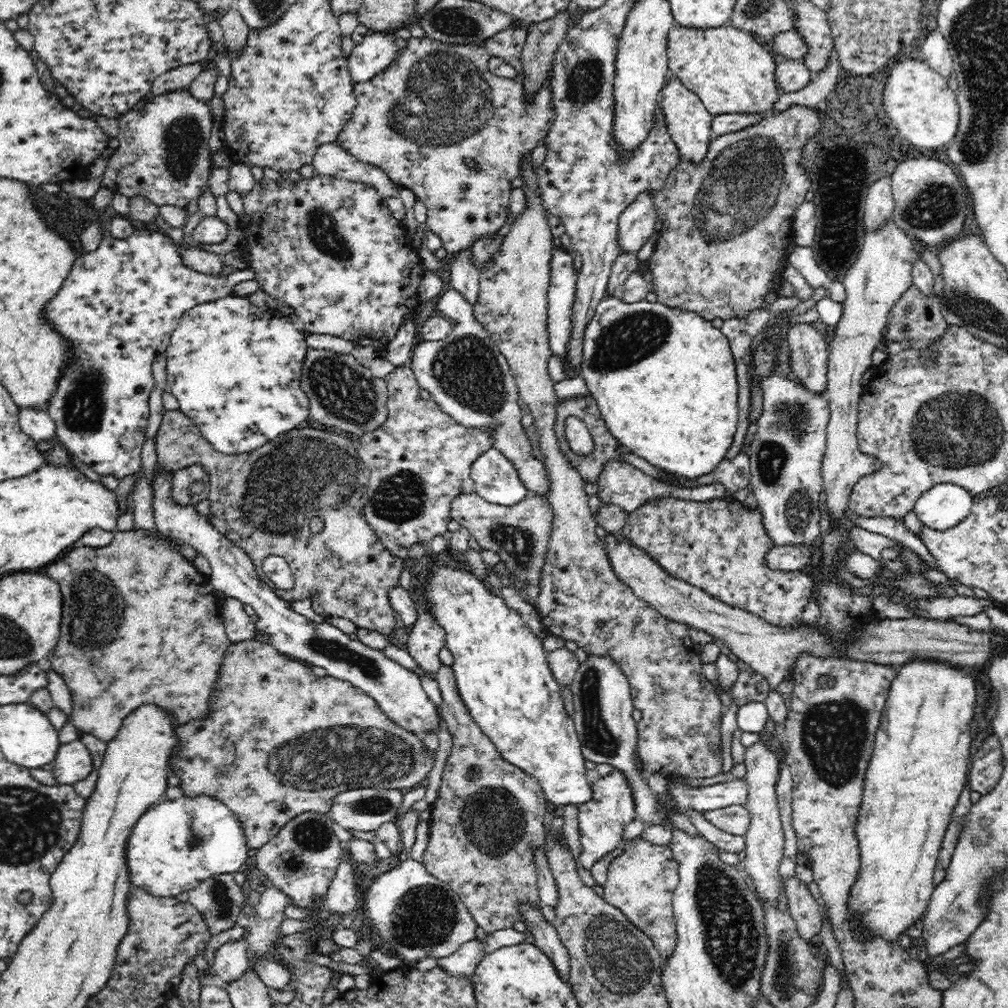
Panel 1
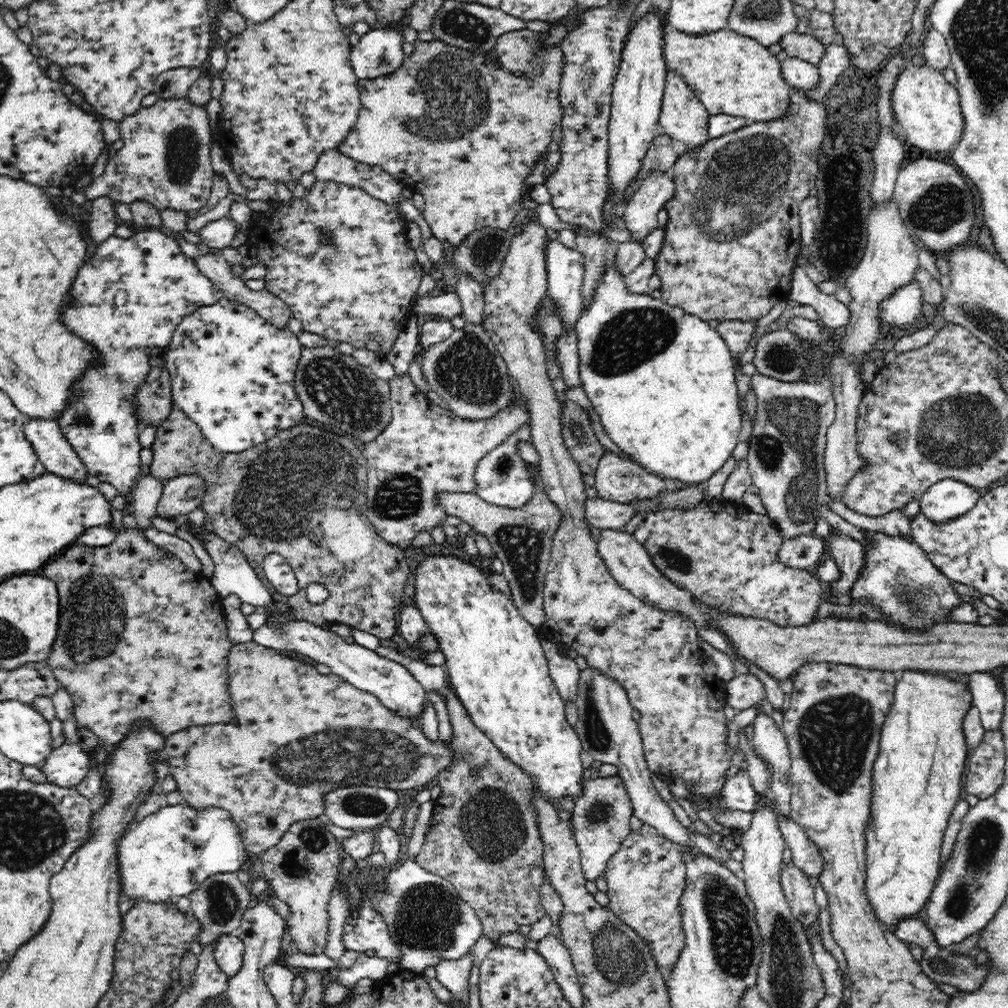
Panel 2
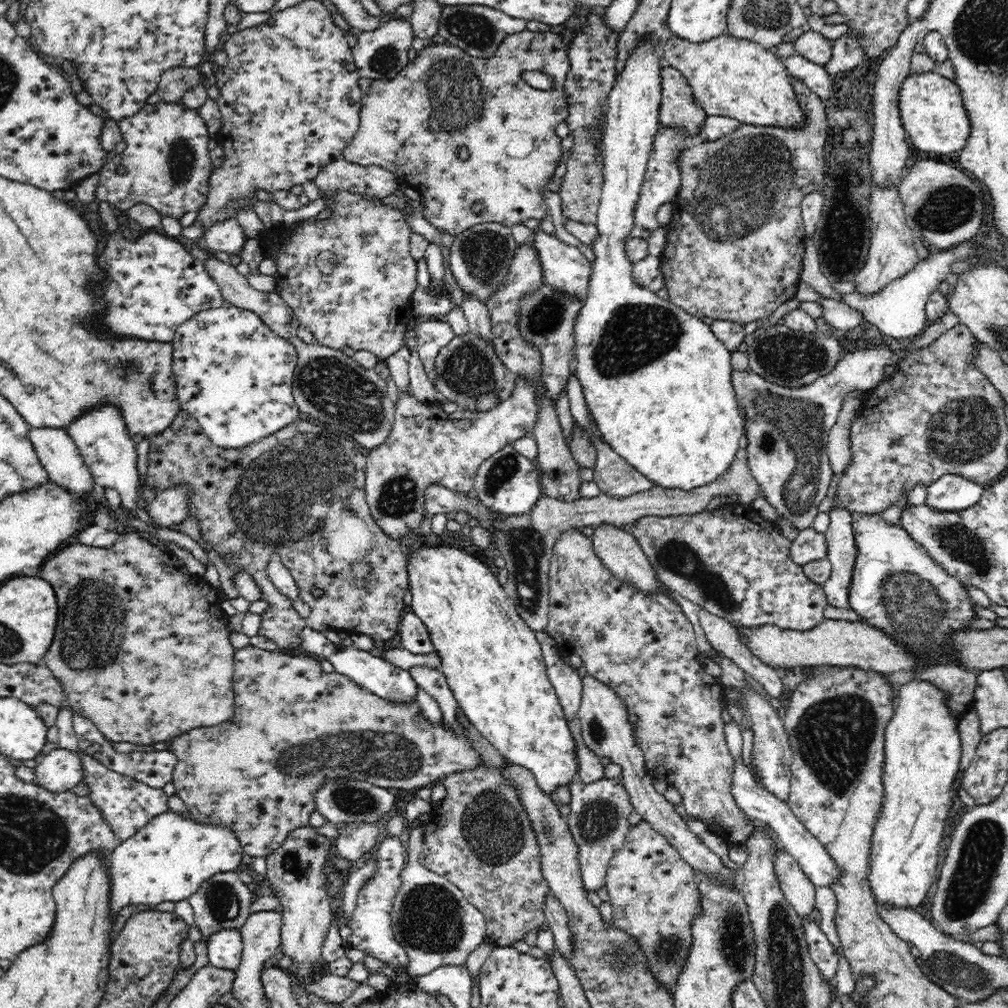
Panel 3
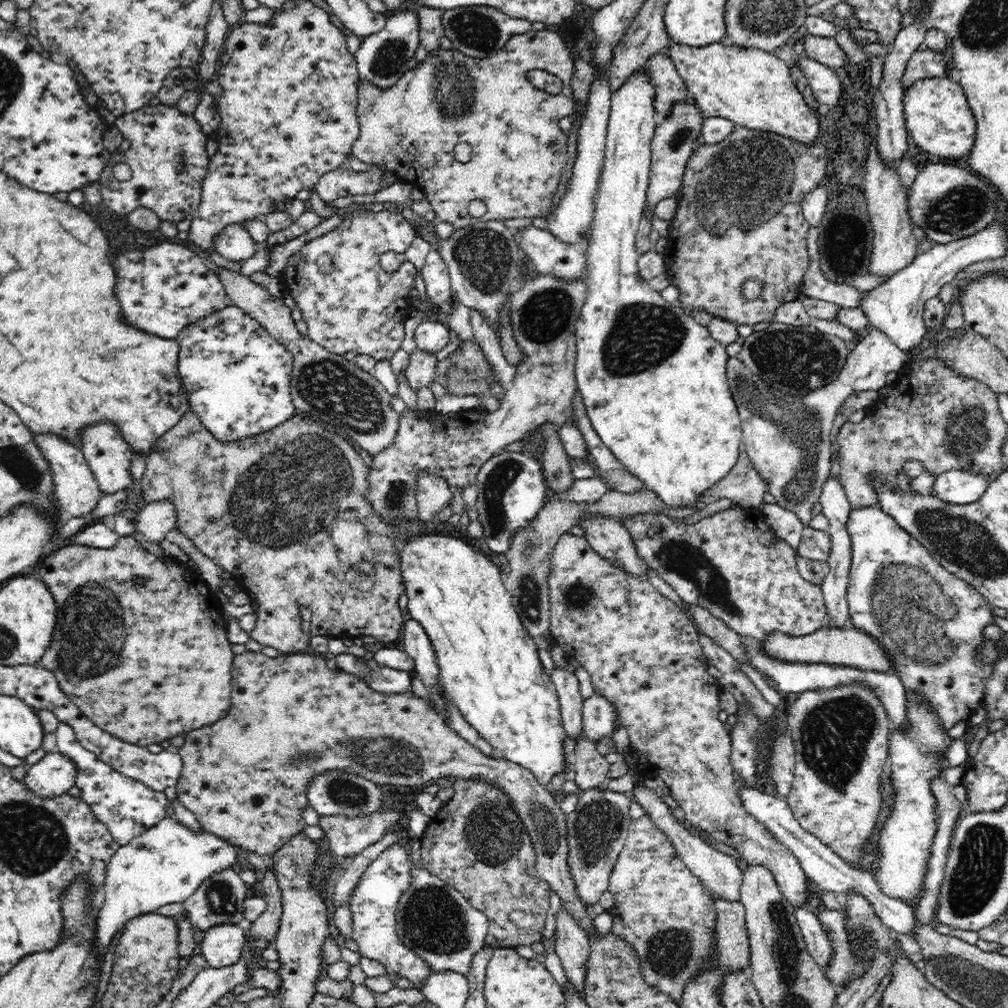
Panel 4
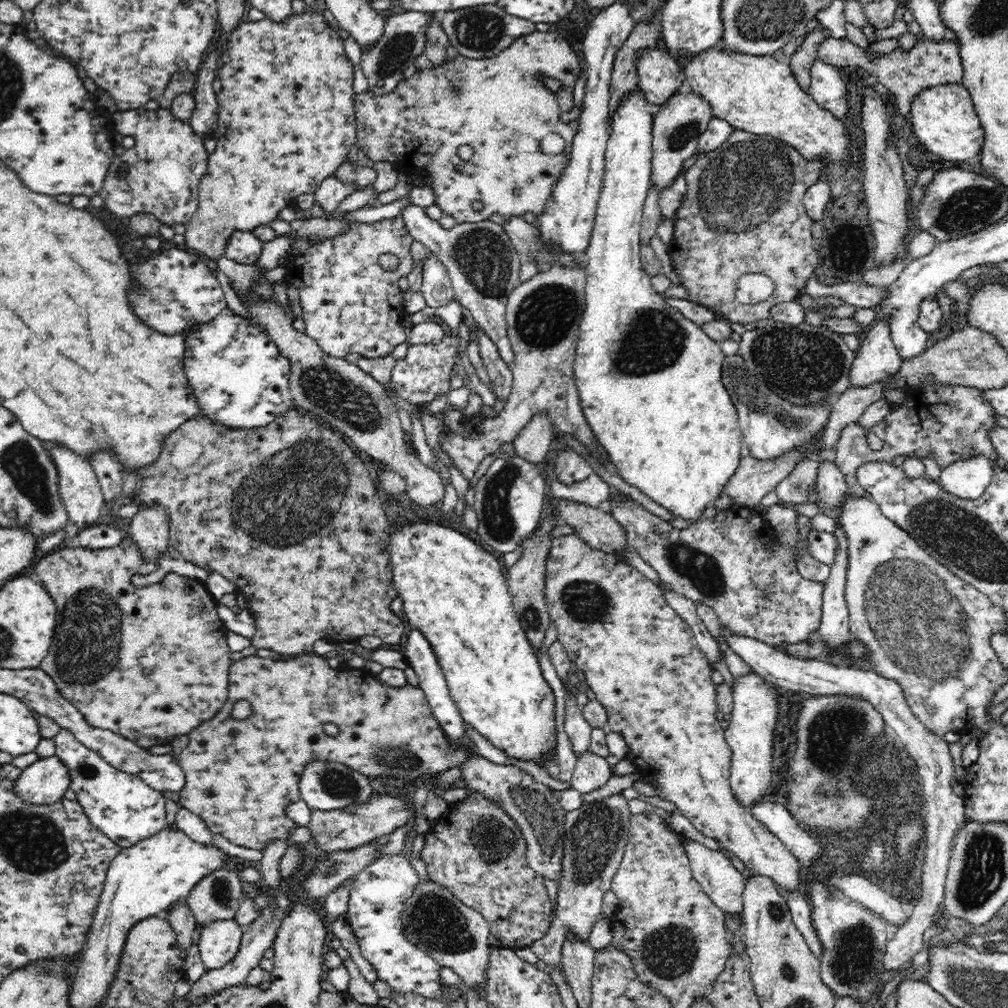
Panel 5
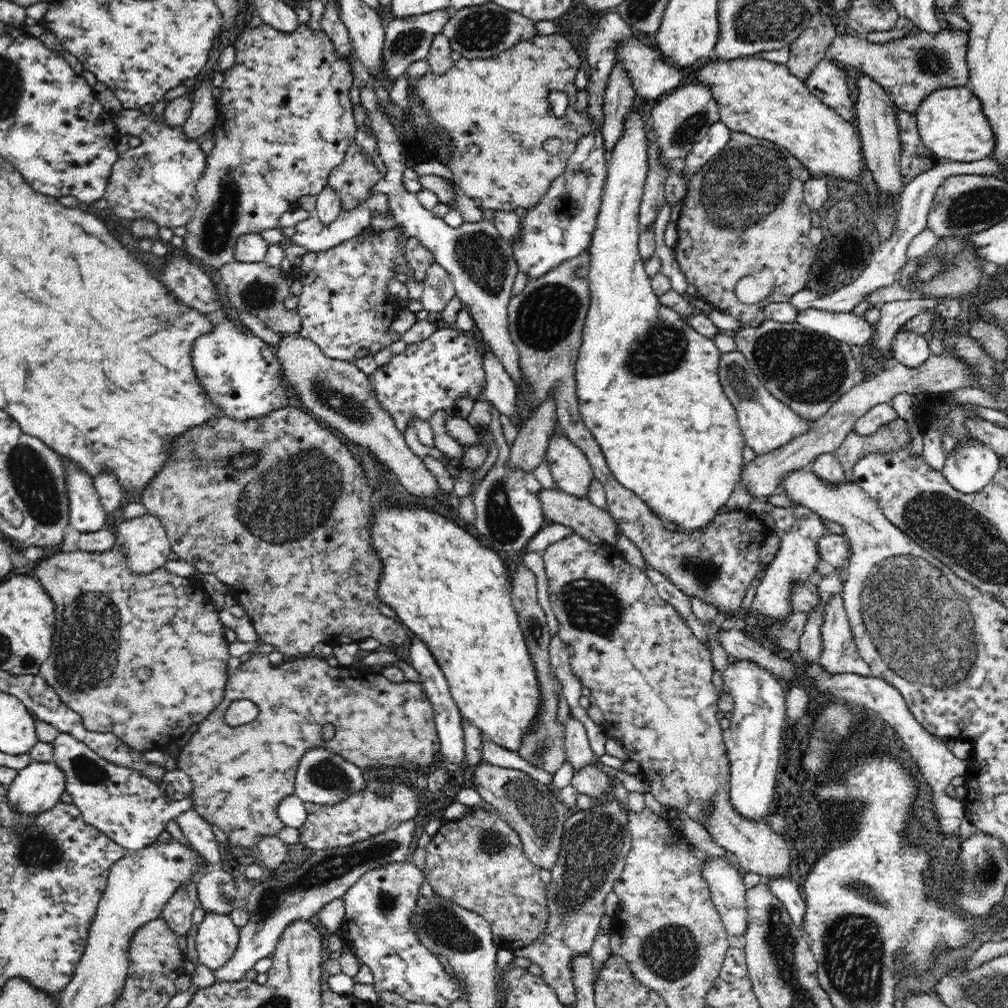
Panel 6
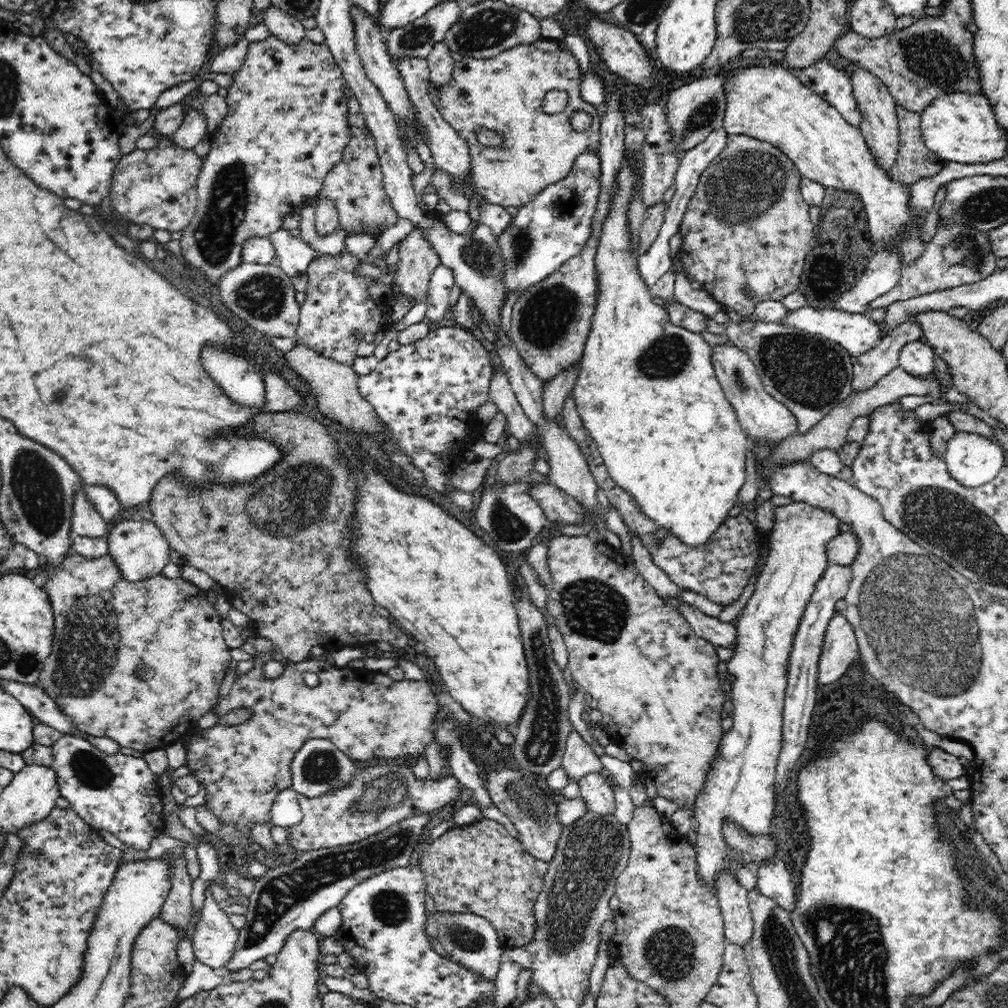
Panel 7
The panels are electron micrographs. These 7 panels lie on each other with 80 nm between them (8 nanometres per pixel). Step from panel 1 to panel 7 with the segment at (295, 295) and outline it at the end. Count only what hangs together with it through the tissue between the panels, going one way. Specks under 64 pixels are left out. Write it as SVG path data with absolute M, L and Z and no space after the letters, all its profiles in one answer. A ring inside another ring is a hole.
M345 250L337 257L322 255L310 263L305 272L309 282L305 302L300 306L296 340L339 364L352 364L359 344L374 342L382 327L390 323L388 308L377 308L378 304L368 294L366 284L369 278L354 275L358 272L358 263L358 259Z

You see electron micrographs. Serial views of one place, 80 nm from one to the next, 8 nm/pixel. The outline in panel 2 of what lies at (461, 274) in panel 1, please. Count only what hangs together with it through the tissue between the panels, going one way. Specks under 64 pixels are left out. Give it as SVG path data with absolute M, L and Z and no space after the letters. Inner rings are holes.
M458 275L458 282L455 286L455 292L459 296L462 304L461 315L468 324L484 327L484 293L480 283L466 277Z

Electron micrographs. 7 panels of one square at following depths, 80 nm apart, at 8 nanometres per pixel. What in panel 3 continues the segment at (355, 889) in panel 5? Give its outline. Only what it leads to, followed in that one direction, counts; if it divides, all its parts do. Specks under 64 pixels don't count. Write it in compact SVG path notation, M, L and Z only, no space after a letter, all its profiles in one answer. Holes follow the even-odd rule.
M383 834L374 855L376 869L366 880L358 892L355 909L349 927L352 936L349 938L348 946L362 950L367 958L378 958L390 967L403 969L407 972L410 964L408 953L394 937L394 924L392 923L393 902L397 897L397 892L402 886L401 872L406 868L403 842L399 837L388 837Z

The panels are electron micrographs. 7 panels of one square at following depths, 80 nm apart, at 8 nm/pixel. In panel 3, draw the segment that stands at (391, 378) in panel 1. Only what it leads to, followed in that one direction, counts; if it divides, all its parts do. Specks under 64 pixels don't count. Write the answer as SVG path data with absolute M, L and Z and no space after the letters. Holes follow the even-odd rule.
M542 282L536 292L526 294L520 298L518 330L527 344L534 346L540 354L541 372L534 379L518 377L514 388L506 391L499 404L485 412L458 409L448 413L440 404L424 405L414 395L399 394L398 403L395 405L395 421L390 438L386 444L378 446L376 450L368 452L365 473L365 500L371 510L373 519L378 526L394 540L400 541L408 532L417 530L424 518L424 490L430 484L443 484L446 488L459 493L473 491L475 485L475 473L479 466L496 454L511 445L513 442L529 436L538 420L538 411L544 401L550 405L556 404L562 392L566 392L568 381L575 375L575 337L574 324L582 309L584 300L572 296L567 292L556 290Z

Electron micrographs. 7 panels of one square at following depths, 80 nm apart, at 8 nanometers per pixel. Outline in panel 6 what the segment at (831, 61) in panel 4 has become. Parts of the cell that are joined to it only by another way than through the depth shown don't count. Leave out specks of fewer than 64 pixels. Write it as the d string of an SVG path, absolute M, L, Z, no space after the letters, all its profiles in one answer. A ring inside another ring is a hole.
M954 26L940 27L938 32L928 32L917 28L916 32L908 32L894 40L886 40L885 42L872 42L866 37L858 34L852 35L843 32L836 35L836 38L830 43L828 49L828 58L834 58L842 64L855 66L863 72L871 76L878 84L885 88L885 91L894 97L894 103L897 107L906 112L915 113L921 107L922 102L930 96L934 91L954 88L954 87L970 87L970 69L967 63L967 48L969 45L969 36L967 31L955 29Z

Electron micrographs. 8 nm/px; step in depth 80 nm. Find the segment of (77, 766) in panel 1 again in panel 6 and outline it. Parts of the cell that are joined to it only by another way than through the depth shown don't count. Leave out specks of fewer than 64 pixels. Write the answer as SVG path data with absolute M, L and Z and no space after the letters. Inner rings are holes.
M32 761L17 770L6 788L11 810L19 816L38 816L60 803L61 795L65 792L64 775L53 762Z

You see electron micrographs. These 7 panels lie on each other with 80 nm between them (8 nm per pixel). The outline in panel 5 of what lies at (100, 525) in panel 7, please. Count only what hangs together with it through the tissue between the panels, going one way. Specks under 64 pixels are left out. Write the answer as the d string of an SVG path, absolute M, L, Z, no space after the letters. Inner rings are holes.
M48 444L50 456L55 462L59 474L59 493L69 516L69 522L74 523L79 529L98 525L98 519L107 512L103 501L100 483L96 478L90 462L82 456L71 452L68 448Z

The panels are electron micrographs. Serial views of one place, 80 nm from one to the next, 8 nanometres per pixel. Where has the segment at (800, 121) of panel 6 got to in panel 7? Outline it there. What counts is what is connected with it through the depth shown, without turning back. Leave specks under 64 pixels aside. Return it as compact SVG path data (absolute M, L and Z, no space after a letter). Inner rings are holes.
M747 66L729 72L725 82L725 93L728 97L725 117L722 126L727 136L746 135L758 140L766 141L780 149L790 161L796 165L802 177L822 185L828 194L838 191L854 192L862 203L869 222L870 241L876 246L875 250L884 249L890 253L900 255L900 270L916 262L925 251L927 243L921 234L925 227L926 214L919 214L909 198L911 185L904 184L891 176L891 171L883 168L877 158L869 150L868 143L862 131L851 125L834 106L818 96L807 87L798 77L792 75L785 66Z

